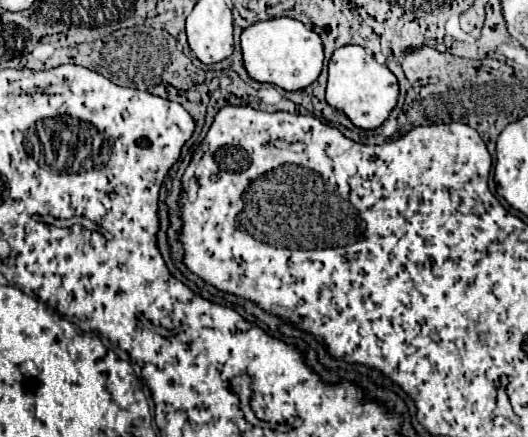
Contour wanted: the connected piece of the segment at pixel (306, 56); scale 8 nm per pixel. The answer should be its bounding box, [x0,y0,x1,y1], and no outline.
[242,18,324,90]

